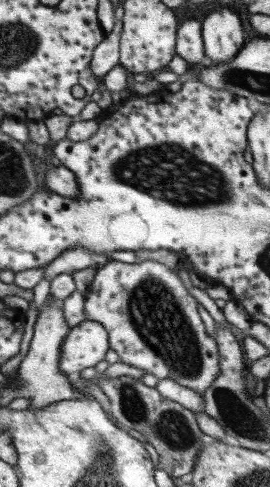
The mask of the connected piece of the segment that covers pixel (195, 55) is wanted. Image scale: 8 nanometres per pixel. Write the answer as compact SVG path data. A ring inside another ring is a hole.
M193 18L183 20L177 26L174 53L186 63L206 61L200 27L200 22Z

